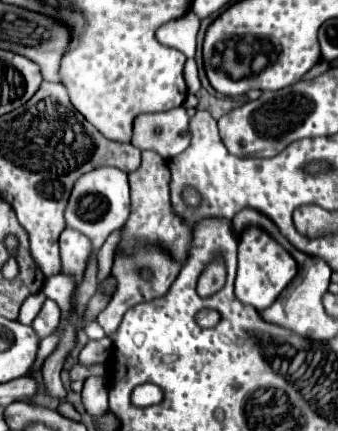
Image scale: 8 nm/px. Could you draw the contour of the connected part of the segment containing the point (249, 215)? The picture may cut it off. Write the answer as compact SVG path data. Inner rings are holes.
M243 209L233 217L233 229L237 233L241 233L245 227L251 227L251 225L269 231L271 237L283 237L283 235L279 235L277 225L269 217L263 217L263 213L255 213L255 209Z

